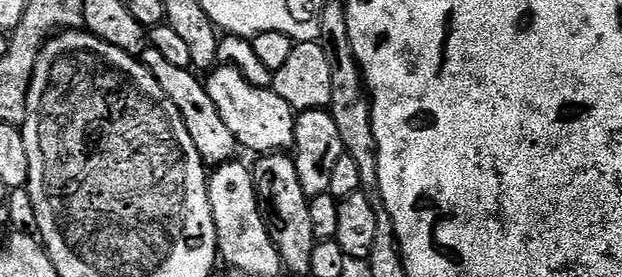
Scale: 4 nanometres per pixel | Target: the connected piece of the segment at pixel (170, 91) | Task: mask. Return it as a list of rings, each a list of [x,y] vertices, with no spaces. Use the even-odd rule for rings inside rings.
[[[148,48],[142,55],[142,61],[152,71],[154,80],[162,84],[162,92],[170,100],[174,100],[174,108],[182,116],[186,124],[186,132],[190,132],[190,140],[194,140],[194,148],[198,148],[198,156],[204,162],[205,167],[215,168],[223,162],[233,161],[237,157],[238,143],[234,132],[226,128],[226,120],[218,116],[218,108],[214,108],[214,100],[210,100],[207,85],[195,78],[197,75],[192,70],[174,68],[174,64],[168,63],[158,51]]]

